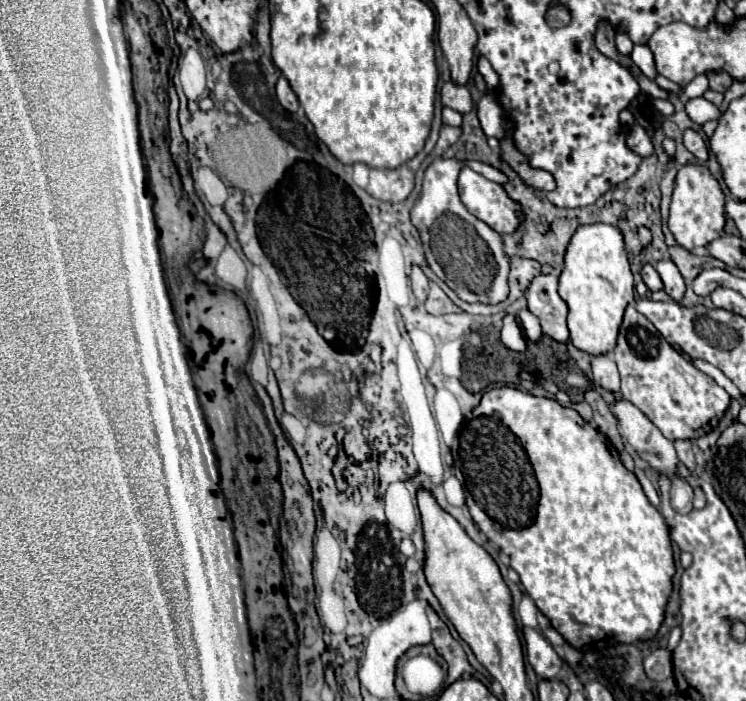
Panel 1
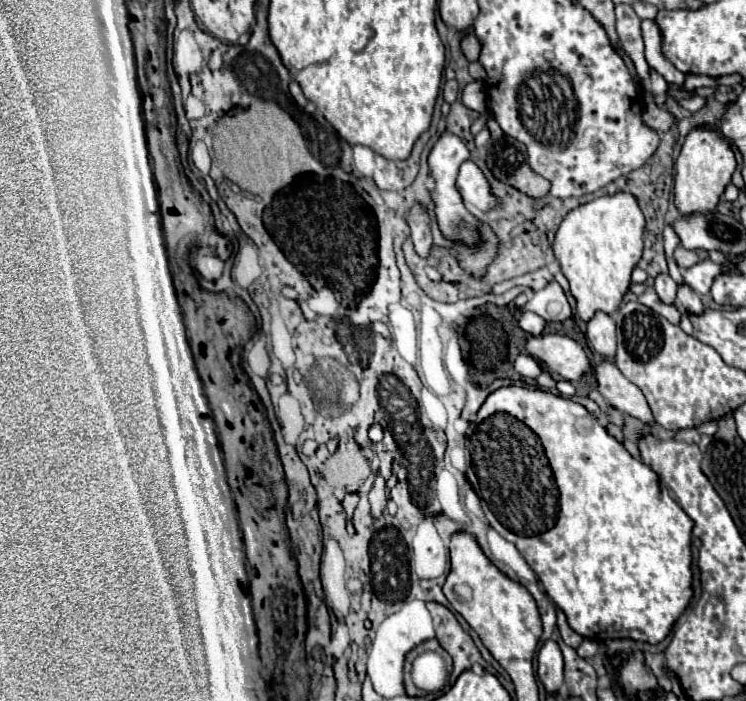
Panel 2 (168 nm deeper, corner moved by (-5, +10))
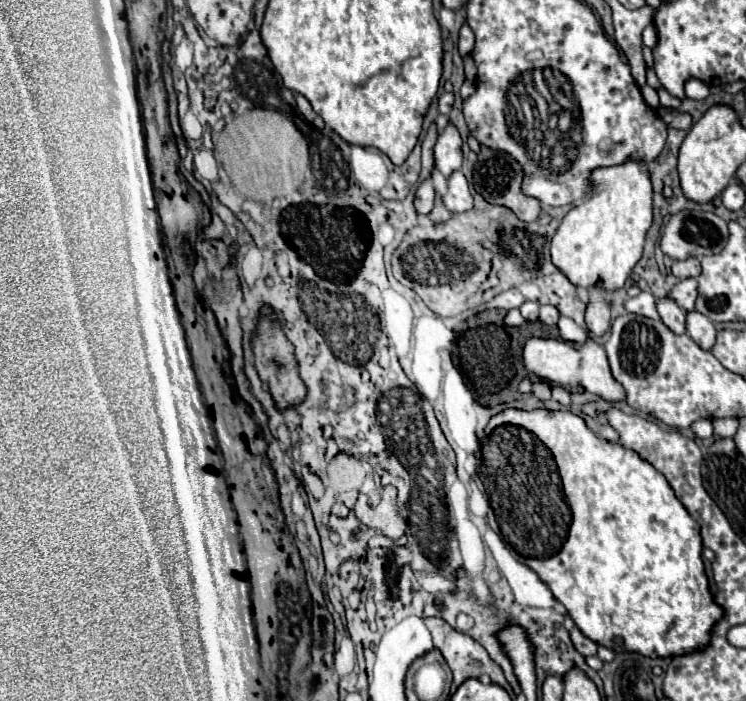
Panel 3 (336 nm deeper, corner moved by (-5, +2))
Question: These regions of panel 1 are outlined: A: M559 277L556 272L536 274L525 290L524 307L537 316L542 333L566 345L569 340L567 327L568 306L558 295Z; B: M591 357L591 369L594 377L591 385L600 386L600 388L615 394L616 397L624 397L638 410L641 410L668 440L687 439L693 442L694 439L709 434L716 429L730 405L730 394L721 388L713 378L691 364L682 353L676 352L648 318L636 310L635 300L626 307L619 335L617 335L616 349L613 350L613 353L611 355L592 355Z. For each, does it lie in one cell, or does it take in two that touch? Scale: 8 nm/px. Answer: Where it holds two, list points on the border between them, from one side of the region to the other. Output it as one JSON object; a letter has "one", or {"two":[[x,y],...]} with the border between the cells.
{"A":"one","B":{"two":[[612,354],[613,362],[616,365],[620,378],[620,395]]}}

